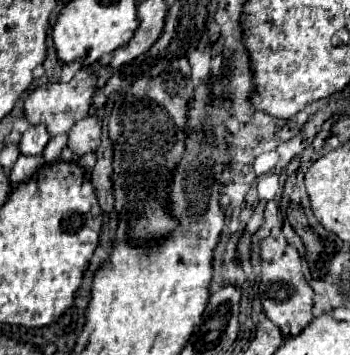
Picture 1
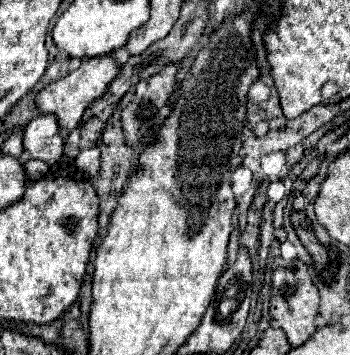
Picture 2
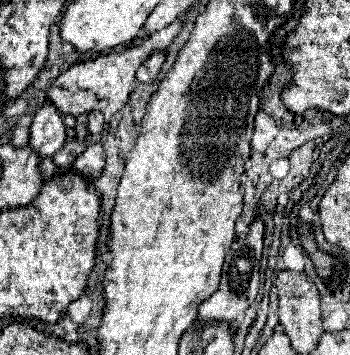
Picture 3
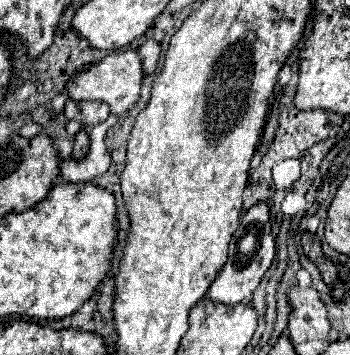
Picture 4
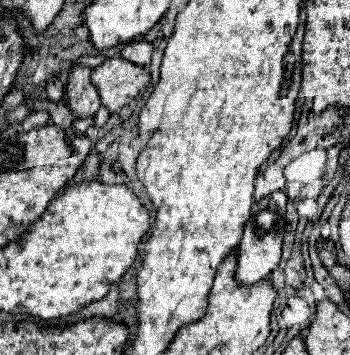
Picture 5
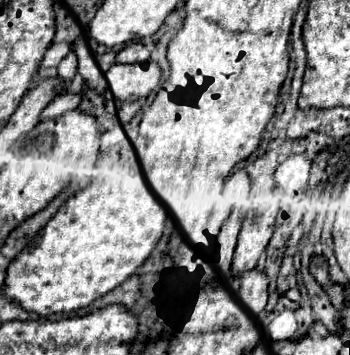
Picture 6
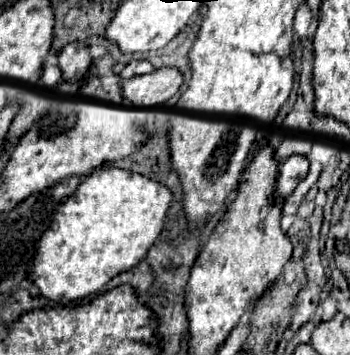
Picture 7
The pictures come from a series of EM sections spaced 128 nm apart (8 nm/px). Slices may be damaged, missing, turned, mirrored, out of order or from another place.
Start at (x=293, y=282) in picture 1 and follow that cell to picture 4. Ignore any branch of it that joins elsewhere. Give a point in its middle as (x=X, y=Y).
(x=309, y=326)

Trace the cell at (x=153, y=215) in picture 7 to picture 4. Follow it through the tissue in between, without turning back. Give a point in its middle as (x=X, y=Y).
(x=45, y=263)

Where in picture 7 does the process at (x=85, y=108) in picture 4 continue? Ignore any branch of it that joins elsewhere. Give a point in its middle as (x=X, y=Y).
(x=76, y=60)

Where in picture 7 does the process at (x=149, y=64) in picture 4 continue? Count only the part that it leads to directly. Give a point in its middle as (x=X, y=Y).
(x=137, y=68)

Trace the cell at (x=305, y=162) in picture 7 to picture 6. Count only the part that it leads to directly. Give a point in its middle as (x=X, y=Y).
(x=259, y=225)

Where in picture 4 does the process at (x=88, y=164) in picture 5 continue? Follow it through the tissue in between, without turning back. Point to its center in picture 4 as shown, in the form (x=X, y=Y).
(x=82, y=143)

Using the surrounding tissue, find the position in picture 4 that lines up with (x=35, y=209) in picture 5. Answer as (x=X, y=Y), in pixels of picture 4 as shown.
(x=26, y=211)

